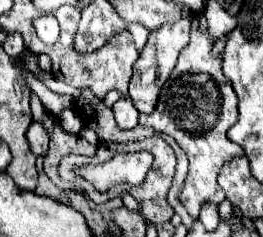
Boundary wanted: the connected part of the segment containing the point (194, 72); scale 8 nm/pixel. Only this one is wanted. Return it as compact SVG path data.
M194 16L190 42L182 48L176 68L162 86L154 112L140 114L140 124L172 136L186 150L190 166L180 202L194 220L198 218L198 212L206 202L214 206L222 204L224 190L216 182L218 172L232 158L244 156L242 146L226 138L228 128L234 126L238 120L238 100L234 96L234 90L230 88L230 80L226 80L222 72L222 58L214 58L212 48L214 40L210 38L204 18Z

